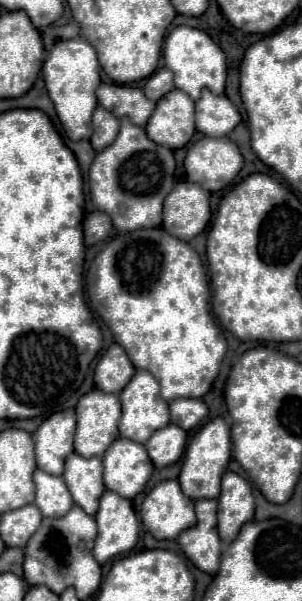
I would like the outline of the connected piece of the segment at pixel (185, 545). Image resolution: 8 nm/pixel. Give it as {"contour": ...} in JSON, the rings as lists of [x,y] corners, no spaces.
{"contour":[[[197,500],[195,502],[197,526],[181,532],[179,546],[193,566],[207,574],[219,570],[221,540],[217,534],[217,500]]]}

